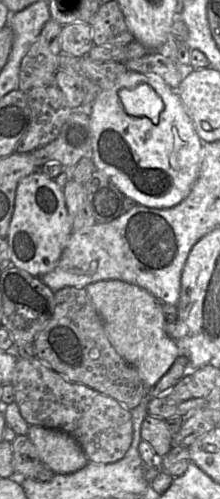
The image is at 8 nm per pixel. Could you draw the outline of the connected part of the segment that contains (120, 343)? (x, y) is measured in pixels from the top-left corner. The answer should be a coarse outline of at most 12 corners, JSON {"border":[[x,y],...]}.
{"border":[[121,280],[85,289],[152,389],[180,356],[162,302]]}

